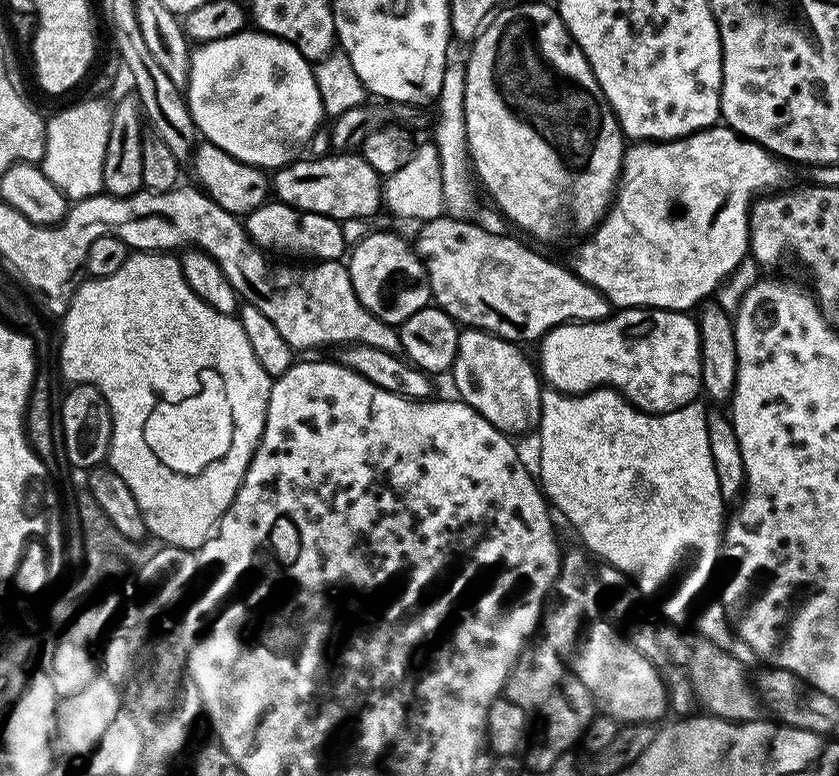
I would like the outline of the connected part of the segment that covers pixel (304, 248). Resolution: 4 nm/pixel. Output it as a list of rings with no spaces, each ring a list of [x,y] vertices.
[[[268,200],[245,216],[244,228],[258,248],[273,254],[304,256],[303,259],[319,262],[321,260],[340,260],[345,257],[348,245],[343,236],[341,221],[328,215],[304,211],[277,200]]]

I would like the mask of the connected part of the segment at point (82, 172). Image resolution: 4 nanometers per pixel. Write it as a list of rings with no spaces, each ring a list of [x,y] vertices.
[[[104,98],[92,99],[96,100],[84,100],[81,104],[72,104],[69,108],[54,113],[52,117],[49,115],[44,125],[44,173],[72,202],[104,192],[103,163],[109,141],[112,109],[109,101],[104,101]]]

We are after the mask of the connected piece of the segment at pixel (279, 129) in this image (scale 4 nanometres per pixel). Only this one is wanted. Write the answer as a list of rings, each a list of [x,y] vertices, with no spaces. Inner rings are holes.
[[[245,30],[236,32],[234,35],[227,36],[226,38],[218,38],[214,42],[196,44],[195,47],[191,49],[191,54],[190,74],[188,75],[188,83],[186,85],[186,99],[188,101],[188,110],[193,116],[193,126],[196,127],[197,133],[199,133],[207,143],[218,146],[218,150],[226,150],[226,154],[230,154],[242,162],[265,170],[283,168],[284,165],[291,164],[293,160],[297,159],[299,152],[296,151],[315,134],[316,127],[320,124],[320,119],[326,116],[326,111],[319,94],[318,83],[315,81],[313,65],[293,44],[277,36],[271,36],[268,32]]]

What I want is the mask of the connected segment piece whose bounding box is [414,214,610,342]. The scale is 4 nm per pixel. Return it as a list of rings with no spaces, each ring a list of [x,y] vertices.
[[[447,214],[423,221],[419,225],[420,241],[415,241],[414,244],[428,275],[435,307],[450,314],[457,325],[477,328],[501,336],[503,340],[536,342],[560,324],[585,324],[605,320],[610,314],[607,298],[594,290],[594,286],[582,282],[582,278],[578,278],[571,267],[563,268],[562,265],[547,260],[542,253],[527,248],[522,241],[515,240],[512,236],[503,236],[500,232],[491,232],[474,223],[471,219],[456,219]]]

